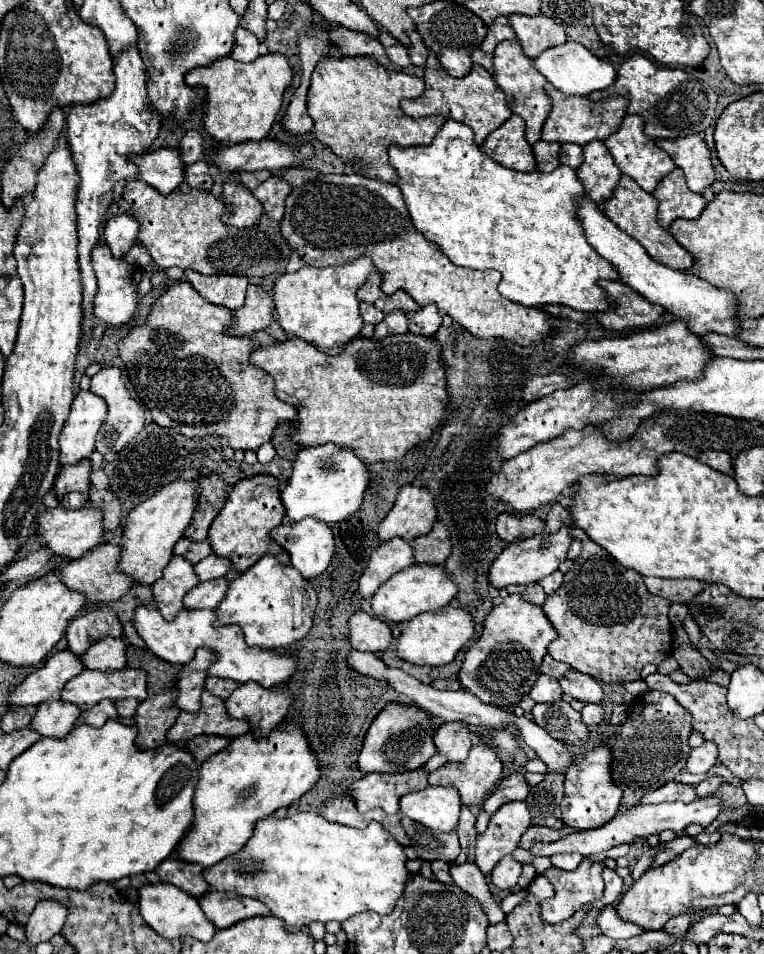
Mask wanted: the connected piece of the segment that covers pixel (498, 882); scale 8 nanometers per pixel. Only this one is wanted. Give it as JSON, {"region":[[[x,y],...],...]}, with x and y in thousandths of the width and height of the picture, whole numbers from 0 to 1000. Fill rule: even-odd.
{"region":[[[662,896],[644,913],[644,926],[652,930],[652,932],[670,932],[675,926],[678,926],[678,919],[683,915],[683,907],[678,903],[673,903],[670,896]]]}

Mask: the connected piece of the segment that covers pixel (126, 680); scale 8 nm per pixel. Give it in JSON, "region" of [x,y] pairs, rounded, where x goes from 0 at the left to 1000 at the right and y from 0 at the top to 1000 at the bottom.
{"region":[[[110,701],[102,710],[92,712],[81,722],[81,733],[102,739],[107,745],[123,741],[134,733],[165,733],[175,731],[188,735],[194,731],[194,705],[188,701],[154,701],[154,703],[126,703]]]}

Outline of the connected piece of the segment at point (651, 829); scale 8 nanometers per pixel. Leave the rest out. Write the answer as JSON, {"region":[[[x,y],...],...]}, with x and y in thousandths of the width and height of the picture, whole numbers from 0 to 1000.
{"region":[[[929,833],[929,835],[921,835],[921,838],[908,838],[906,842],[882,840],[882,842],[864,842],[864,844],[835,844],[835,846],[822,848],[819,852],[806,852],[798,863],[793,863],[793,865],[788,865],[783,869],[749,873],[749,875],[743,875],[738,879],[723,882],[723,884],[699,884],[694,888],[694,894],[702,896],[702,898],[723,898],[728,894],[751,894],[754,892],[754,894],[770,898],[775,894],[785,894],[785,892],[793,892],[793,890],[814,886],[814,884],[827,884],[832,877],[843,877],[846,879],[848,875],[864,873],[869,869],[890,873],[906,863],[927,867],[940,856],[942,850],[945,850],[945,838],[940,833]]]}

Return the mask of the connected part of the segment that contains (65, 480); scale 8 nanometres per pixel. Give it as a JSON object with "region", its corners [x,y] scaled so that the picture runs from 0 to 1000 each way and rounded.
{"region":[[[110,481],[99,487],[81,487],[81,492],[73,500],[73,506],[71,506],[73,519],[76,519],[81,531],[107,534],[115,527],[118,496],[120,496],[118,481]]]}

